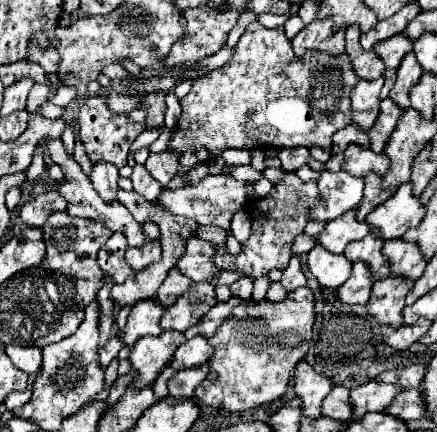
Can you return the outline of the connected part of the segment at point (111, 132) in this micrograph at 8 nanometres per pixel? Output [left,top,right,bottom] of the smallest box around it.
[78,96,146,168]

